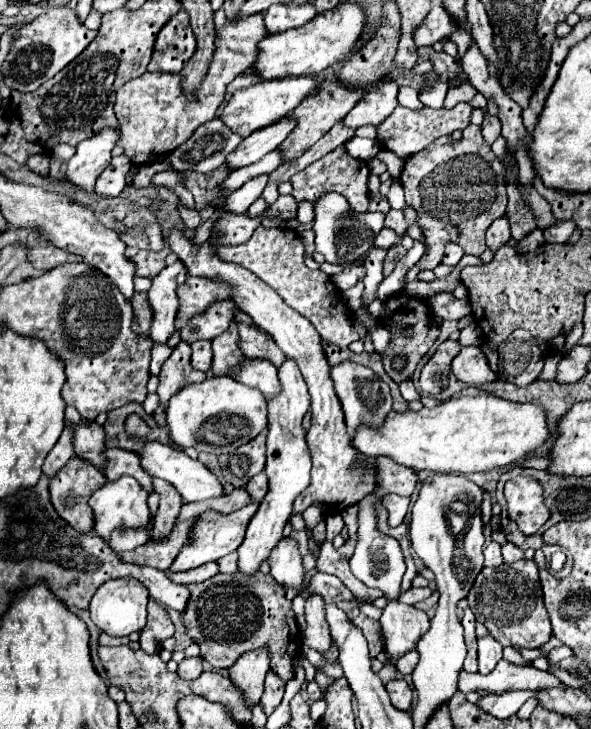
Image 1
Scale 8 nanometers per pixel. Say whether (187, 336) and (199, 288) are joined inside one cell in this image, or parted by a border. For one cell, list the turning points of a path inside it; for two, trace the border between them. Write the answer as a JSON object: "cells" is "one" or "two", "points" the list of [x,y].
{"cells":"two","points":[[180,329],[188,324],[192,316],[203,312],[216,302],[229,299]]}

